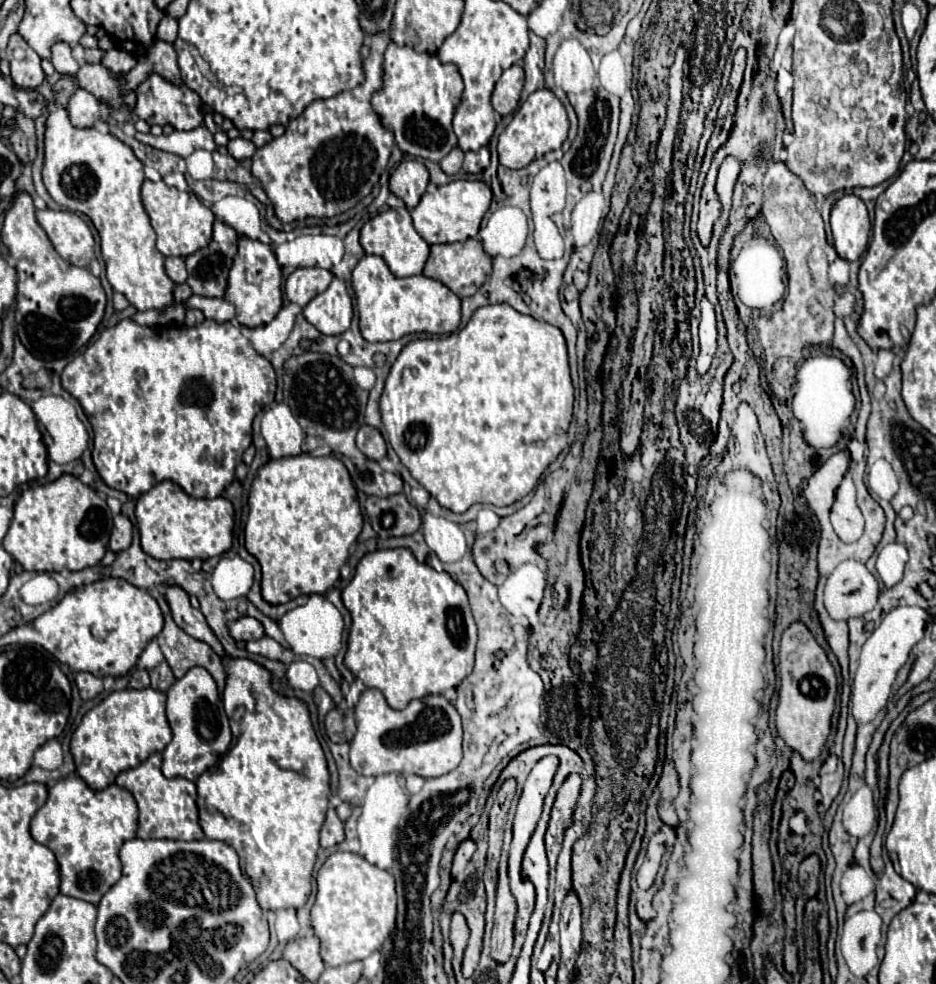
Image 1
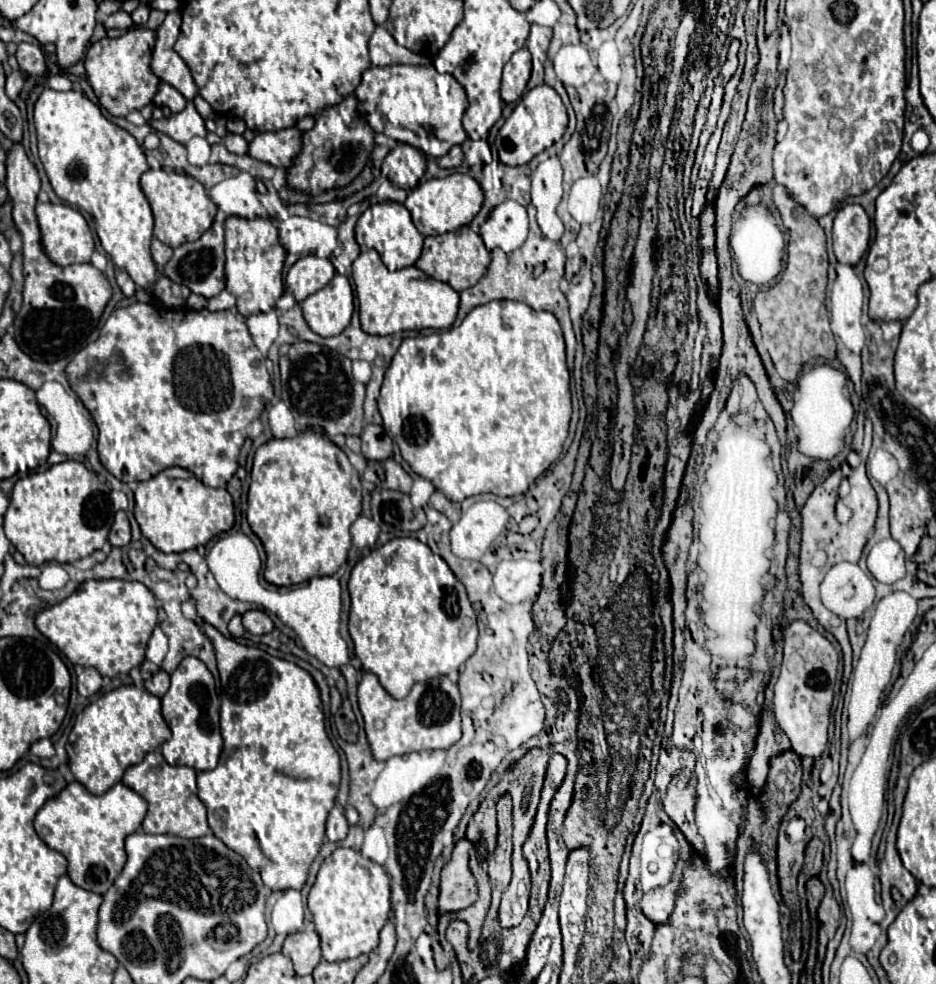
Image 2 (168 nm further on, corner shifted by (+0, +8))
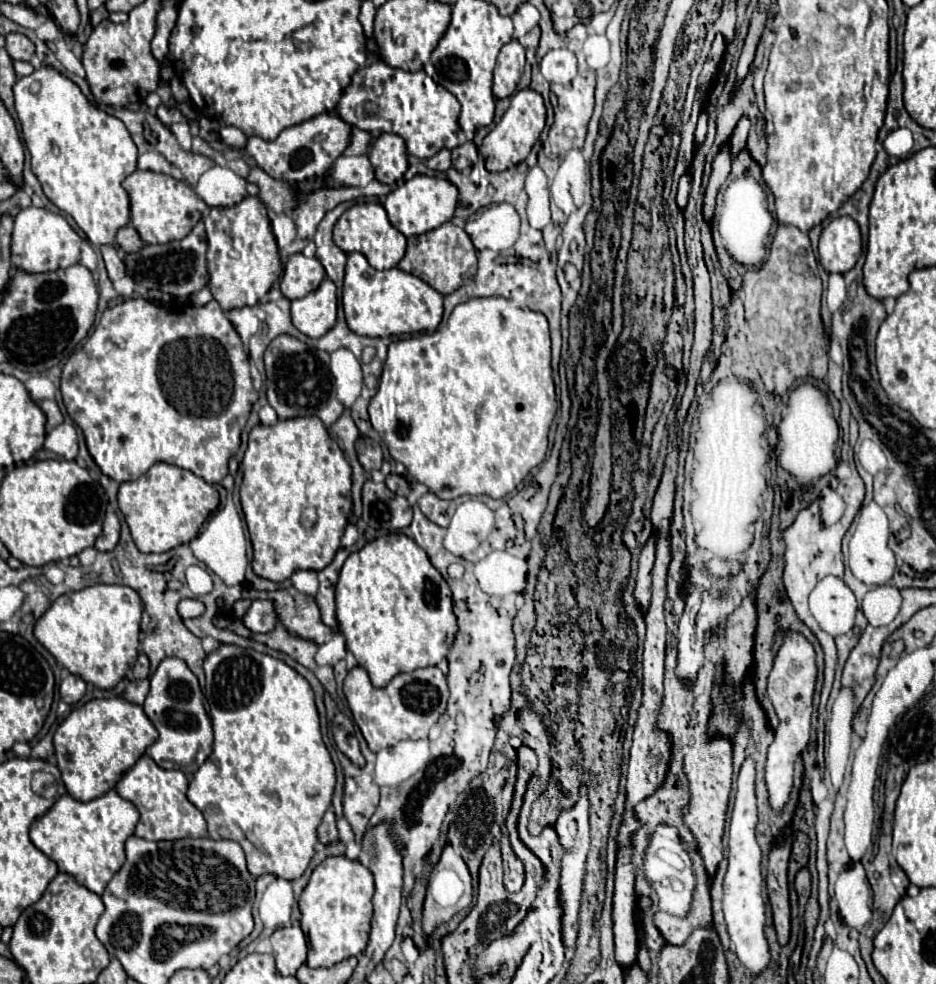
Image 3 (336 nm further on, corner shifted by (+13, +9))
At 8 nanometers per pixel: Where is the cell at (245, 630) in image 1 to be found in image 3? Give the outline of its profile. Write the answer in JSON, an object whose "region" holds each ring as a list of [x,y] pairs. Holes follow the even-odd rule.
{"region":[[[254,600],[242,618],[244,626],[252,632],[270,632],[278,624],[278,616],[274,612],[272,600]]]}

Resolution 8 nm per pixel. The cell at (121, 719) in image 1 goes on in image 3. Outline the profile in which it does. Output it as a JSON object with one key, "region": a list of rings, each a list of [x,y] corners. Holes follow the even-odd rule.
{"region":[[[100,698],[90,700],[88,704],[74,708],[70,716],[58,726],[54,734],[54,748],[56,748],[56,760],[58,768],[62,772],[62,780],[66,784],[66,790],[72,798],[80,802],[90,802],[94,798],[100,798],[108,790],[112,790],[124,772],[128,772],[136,760],[146,752],[146,748],[158,738],[158,732],[154,724],[144,714],[142,706],[134,706],[132,702],[126,702],[124,698]]]}

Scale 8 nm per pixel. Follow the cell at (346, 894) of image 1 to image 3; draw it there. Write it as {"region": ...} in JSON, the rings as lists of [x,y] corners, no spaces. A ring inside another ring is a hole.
{"region":[[[330,856],[320,866],[316,866],[298,900],[302,912],[300,924],[308,938],[306,964],[310,968],[330,968],[350,956],[358,956],[366,948],[372,920],[372,896],[374,876],[358,860]]]}

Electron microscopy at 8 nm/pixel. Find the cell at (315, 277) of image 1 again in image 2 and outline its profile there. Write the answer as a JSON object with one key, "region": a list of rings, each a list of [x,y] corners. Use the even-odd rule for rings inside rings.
{"region":[[[315,255],[301,257],[287,273],[287,285],[295,299],[301,303],[311,291],[319,291],[327,279],[335,275],[335,267],[329,259],[319,259]]]}

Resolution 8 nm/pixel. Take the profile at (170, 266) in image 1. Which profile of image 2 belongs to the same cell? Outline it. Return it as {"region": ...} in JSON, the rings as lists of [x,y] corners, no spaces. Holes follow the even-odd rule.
{"region":[[[153,239],[151,241],[151,255],[159,267],[165,267],[169,263],[169,259],[173,257],[173,249],[167,247],[165,243],[161,243],[159,239]]]}

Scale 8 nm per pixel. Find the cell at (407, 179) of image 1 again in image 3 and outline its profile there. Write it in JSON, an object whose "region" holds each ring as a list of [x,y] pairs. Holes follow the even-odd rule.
{"region":[[[380,134],[370,150],[370,164],[374,166],[376,180],[394,186],[408,170],[406,144],[396,134]]]}

